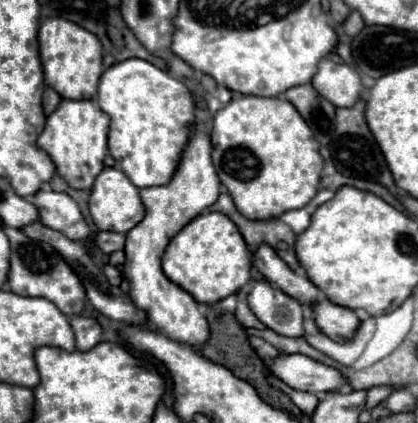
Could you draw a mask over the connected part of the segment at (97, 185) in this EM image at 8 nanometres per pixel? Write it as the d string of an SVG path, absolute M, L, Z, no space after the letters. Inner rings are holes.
M104 168L98 174L90 194L90 216L98 230L112 230L120 234L130 232L144 218L144 206L140 202L138 188L124 176L120 168Z

